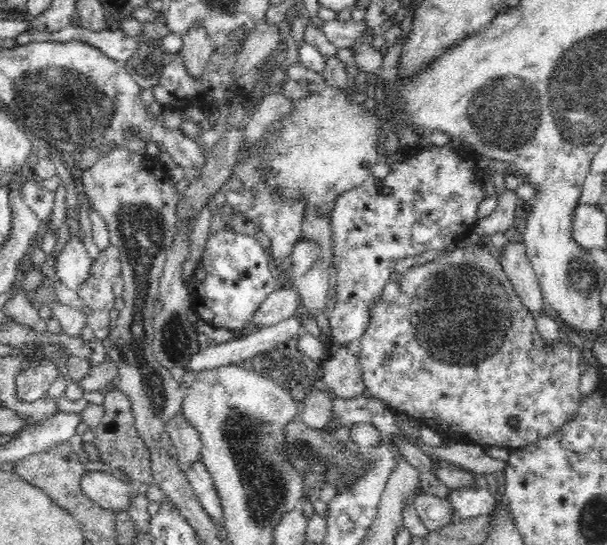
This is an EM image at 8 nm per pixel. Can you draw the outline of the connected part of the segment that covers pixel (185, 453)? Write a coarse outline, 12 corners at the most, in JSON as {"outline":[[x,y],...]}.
{"outline":[[183,413],[166,430],[178,451],[178,465],[187,473],[201,460],[201,436]]}

